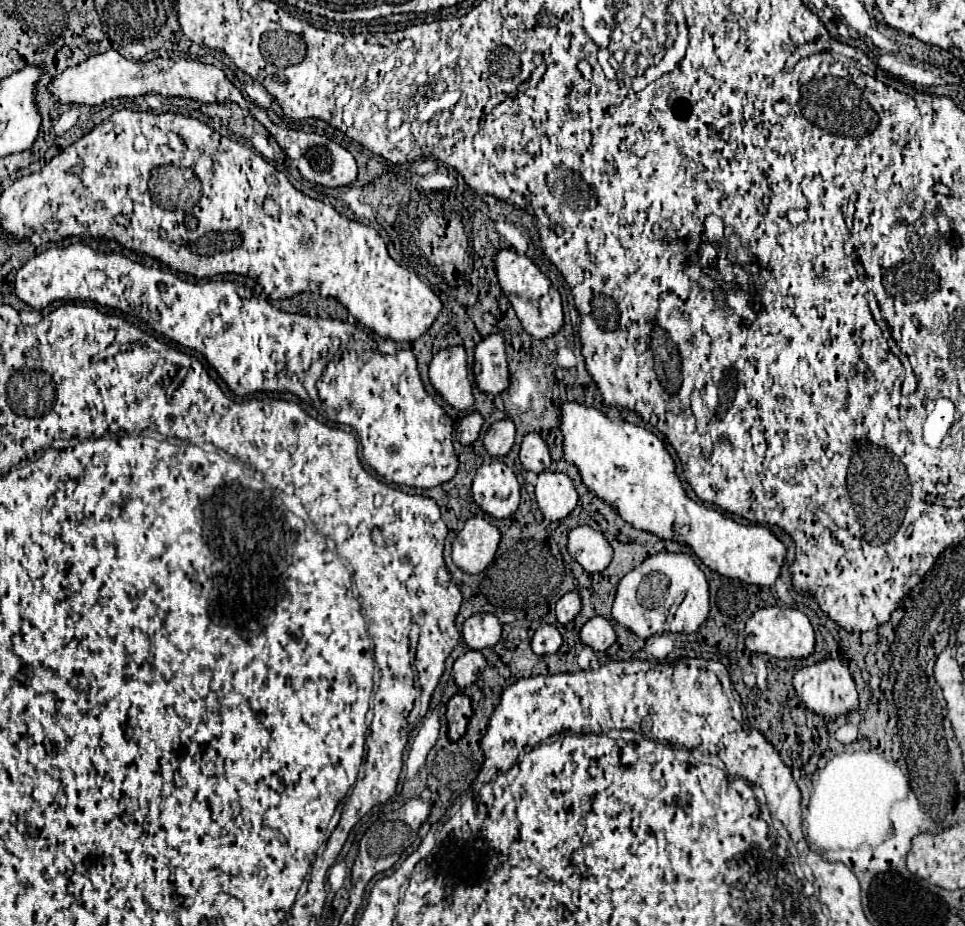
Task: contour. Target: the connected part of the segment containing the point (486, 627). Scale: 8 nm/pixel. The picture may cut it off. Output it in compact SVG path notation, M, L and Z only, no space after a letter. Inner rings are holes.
M474 614L462 624L462 636L470 650L484 650L500 640L502 626L494 614Z

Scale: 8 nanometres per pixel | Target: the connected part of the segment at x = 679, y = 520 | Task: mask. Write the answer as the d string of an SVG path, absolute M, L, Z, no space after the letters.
M562 402L560 404L560 432L562 432L562 450L564 460L574 464L582 476L582 482L590 492L594 492L600 500L614 506L618 516L632 524L638 530L650 532L662 540L674 540L686 544L694 550L694 554L714 572L726 578L738 578L748 584L770 586L780 572L780 566L786 556L784 544L764 526L754 524L738 524L732 518L726 518L718 510L706 508L690 500L674 472L674 460L666 452L664 444L646 428L630 424L630 422L612 422L596 408L578 404L578 402Z

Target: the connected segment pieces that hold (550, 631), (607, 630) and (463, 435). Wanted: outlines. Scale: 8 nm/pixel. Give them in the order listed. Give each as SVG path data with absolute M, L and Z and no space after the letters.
M542 624L534 636L532 636L532 650L534 654L538 656L544 656L544 654L554 654L558 652L558 648L562 646L562 636L560 632L550 626L550 624Z
M594 616L582 626L580 642L586 648L592 648L594 652L604 652L608 646L612 646L616 642L616 634L606 618Z
M472 412L472 414L464 416L464 418L460 420L460 424L458 424L458 432L456 432L458 442L464 444L464 446L472 444L472 442L478 438L478 434L480 434L482 422L484 422L484 418L482 418L478 412Z

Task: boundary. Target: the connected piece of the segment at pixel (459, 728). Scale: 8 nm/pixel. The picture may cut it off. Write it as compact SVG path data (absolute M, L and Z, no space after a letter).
M456 694L446 704L446 722L448 722L448 738L456 742L464 732L468 718L472 716L470 698L466 694Z

